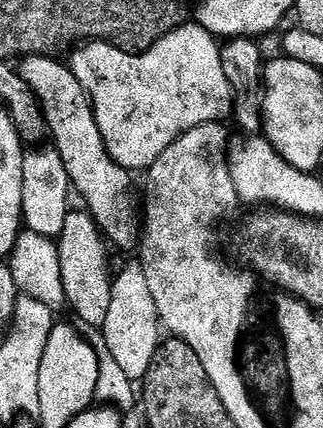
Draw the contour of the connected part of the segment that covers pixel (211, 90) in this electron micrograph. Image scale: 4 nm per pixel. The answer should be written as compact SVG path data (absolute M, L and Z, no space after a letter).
M190 21L178 27L172 33L168 33L162 39L159 39L153 47L148 48L144 53L127 53L121 51L119 47L112 46L111 43L99 43L97 41L87 42L85 45L79 46L78 49L79 51L71 59L68 59L69 69L90 97L90 103L94 106L96 125L100 129L100 137L104 137L104 145L108 149L108 153L121 167L125 167L131 173L142 170L142 172L145 172L155 166L165 156L166 152L173 148L174 142L188 129L196 129L205 123L216 123L225 120L225 115L227 118L231 114L234 105L234 90L232 85L228 85L228 77L224 77L222 48L219 40L215 36L209 35L203 27L198 26L197 22Z

